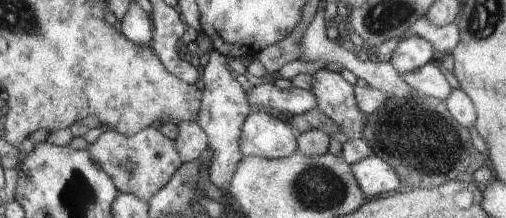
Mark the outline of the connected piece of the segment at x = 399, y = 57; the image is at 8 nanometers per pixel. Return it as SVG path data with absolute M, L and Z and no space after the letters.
M410 35L397 42L397 47L393 50L390 62L403 75L414 69L419 69L426 63L437 61L437 59L438 55L427 38Z

